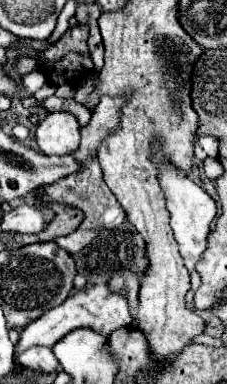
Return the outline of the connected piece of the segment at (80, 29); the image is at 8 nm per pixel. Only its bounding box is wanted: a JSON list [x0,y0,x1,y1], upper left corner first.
[42,24,90,62]

